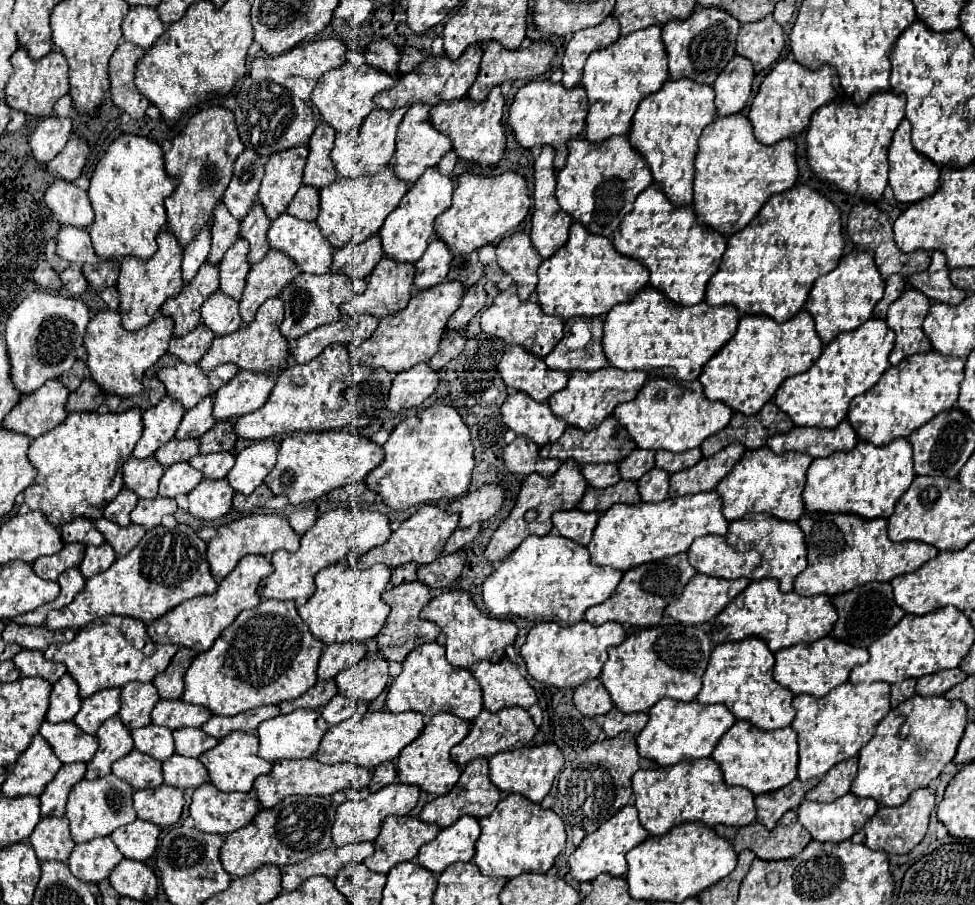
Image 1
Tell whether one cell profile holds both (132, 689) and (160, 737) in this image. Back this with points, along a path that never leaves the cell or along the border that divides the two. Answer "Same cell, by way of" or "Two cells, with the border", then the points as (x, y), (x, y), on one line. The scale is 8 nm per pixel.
Two cells, with the border (131, 731), (134, 731), (138, 728), (143, 728), (144, 726), (148, 726), (148, 724), (153, 723)

